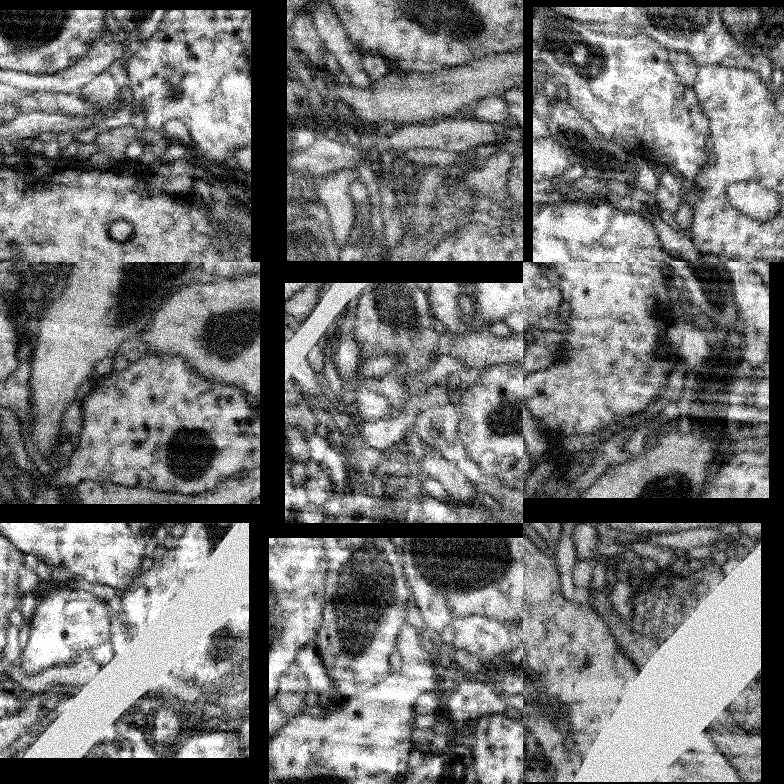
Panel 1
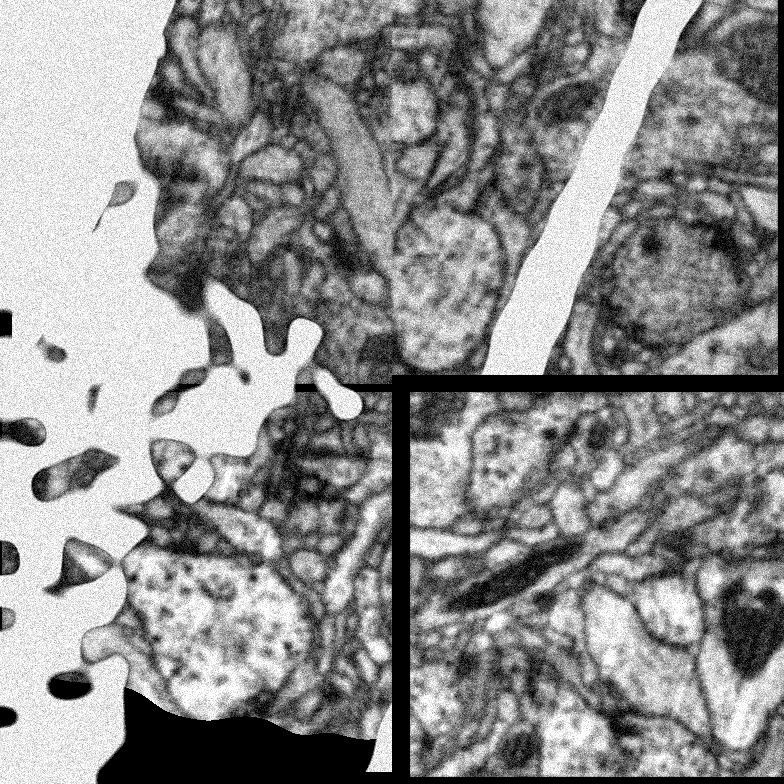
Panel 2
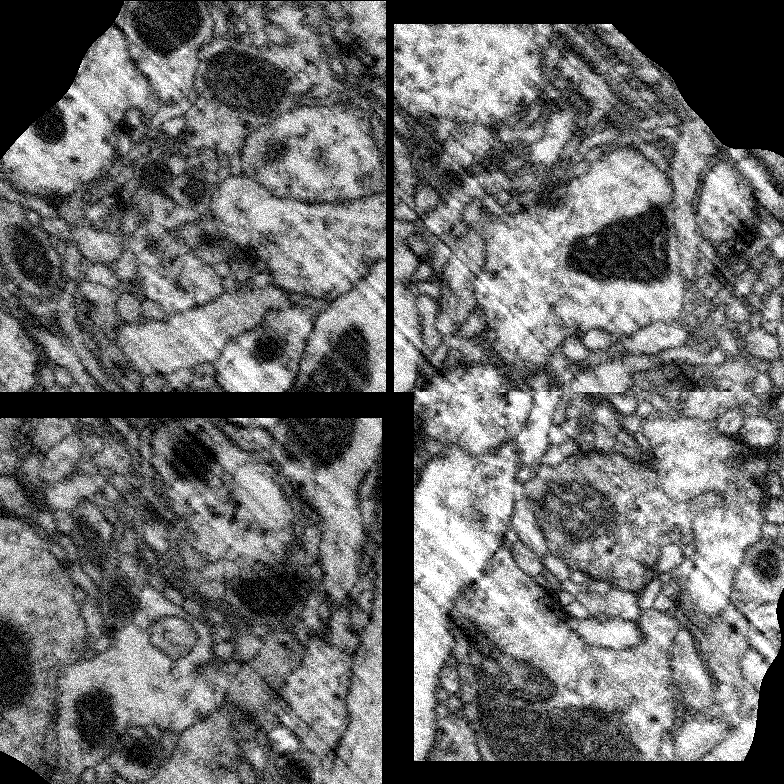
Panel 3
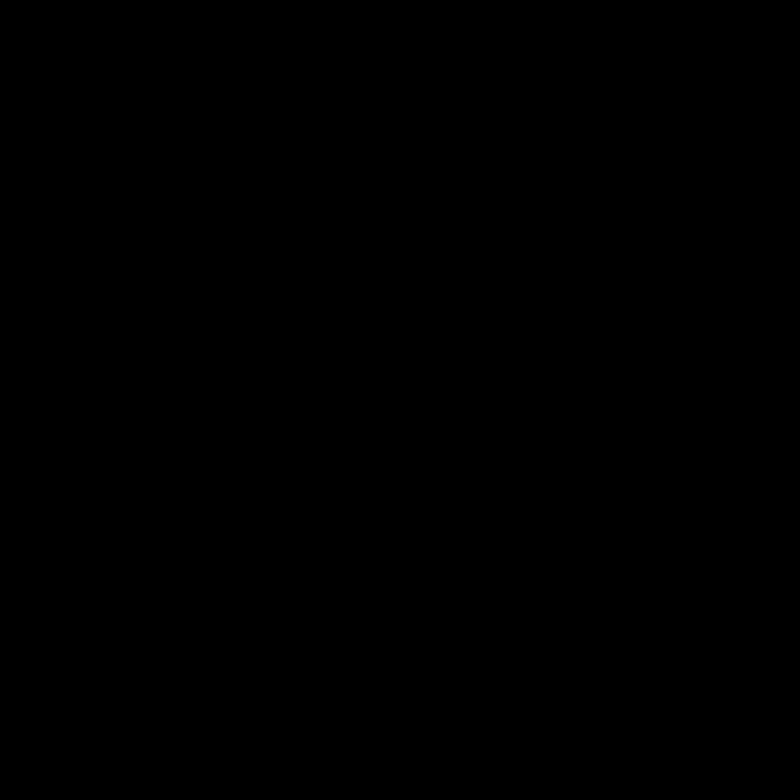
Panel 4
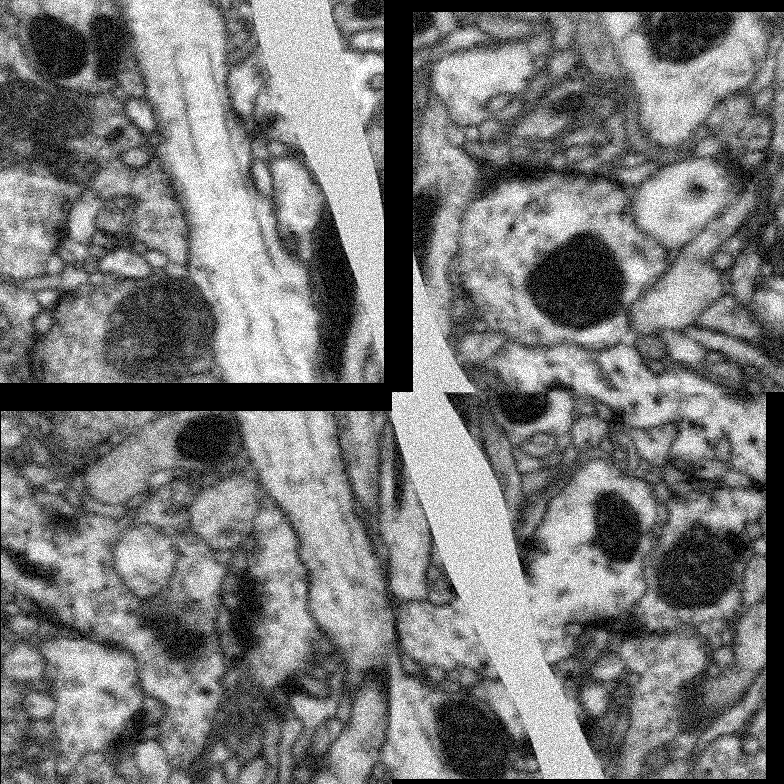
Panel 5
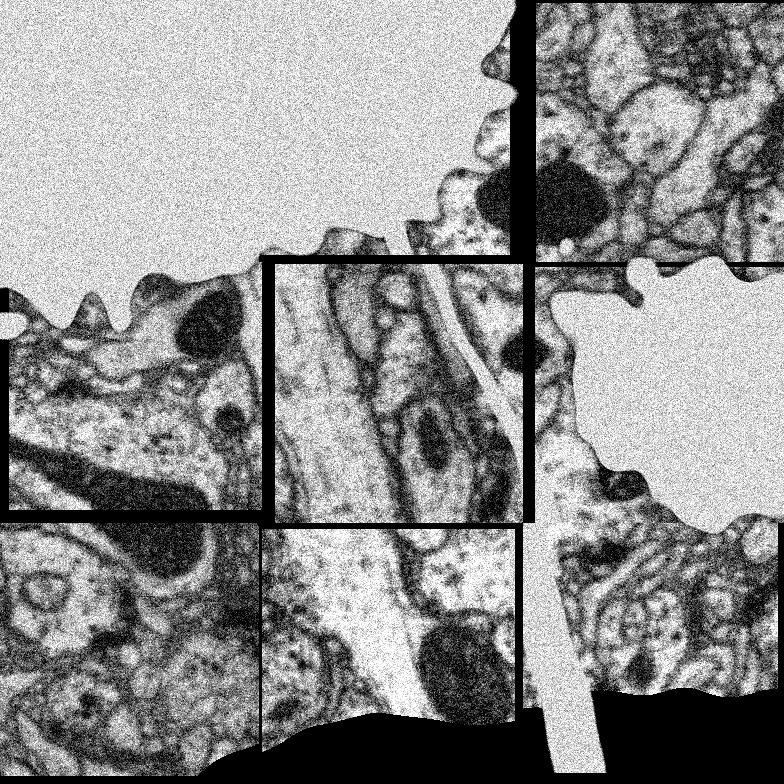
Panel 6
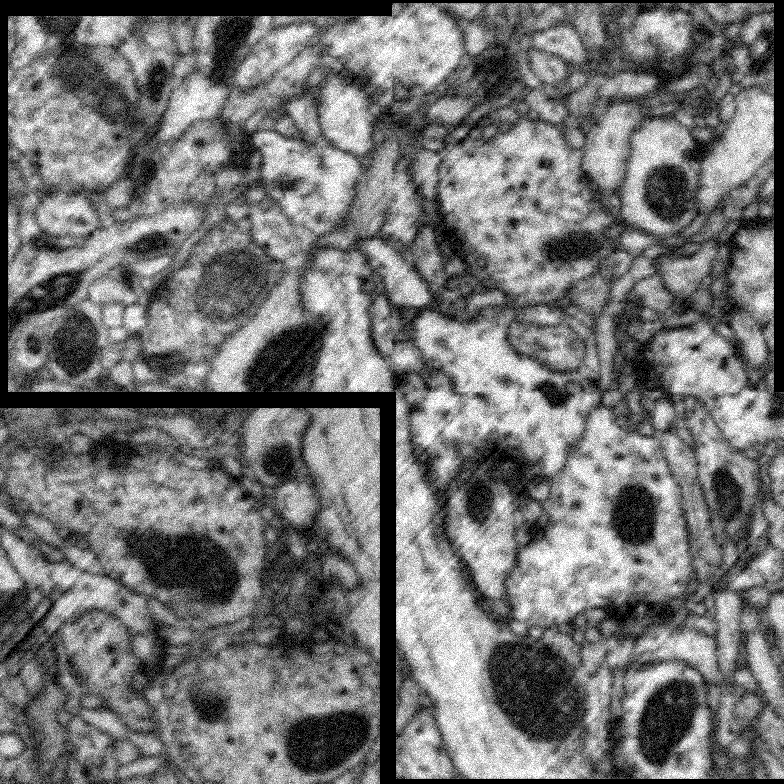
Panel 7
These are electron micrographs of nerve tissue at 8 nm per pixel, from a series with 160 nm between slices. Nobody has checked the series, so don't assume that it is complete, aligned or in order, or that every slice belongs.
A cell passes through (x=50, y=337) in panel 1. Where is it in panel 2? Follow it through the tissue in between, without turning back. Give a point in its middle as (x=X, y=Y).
(x=658, y=680)

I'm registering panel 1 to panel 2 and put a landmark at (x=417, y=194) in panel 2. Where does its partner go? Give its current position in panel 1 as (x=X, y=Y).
(x=251, y=401)

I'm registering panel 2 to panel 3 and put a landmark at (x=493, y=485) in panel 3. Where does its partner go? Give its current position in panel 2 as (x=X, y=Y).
(x=515, y=226)

